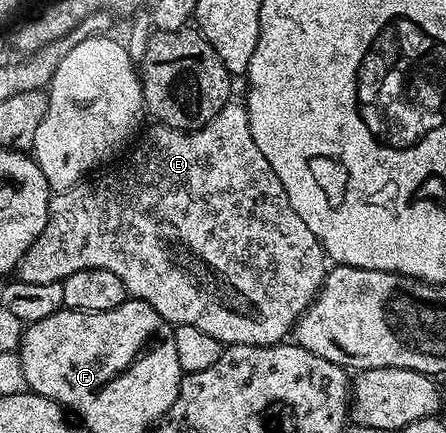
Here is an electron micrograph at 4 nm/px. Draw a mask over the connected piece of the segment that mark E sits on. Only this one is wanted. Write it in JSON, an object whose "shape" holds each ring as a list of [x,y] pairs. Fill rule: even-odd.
{"shape":[[[228,101],[220,109],[218,116],[214,116],[214,120],[207,122],[201,130],[175,130],[169,126],[152,124],[148,131],[143,131],[144,139],[142,134],[139,141],[115,165],[108,168],[113,170],[105,169],[87,180],[81,180],[77,186],[53,193],[48,200],[46,228],[42,228],[42,232],[34,240],[34,244],[30,244],[20,261],[19,281],[50,284],[63,282],[66,276],[82,272],[82,268],[106,268],[106,272],[114,272],[114,276],[118,276],[118,280],[126,284],[129,295],[135,301],[150,304],[150,308],[154,308],[158,316],[176,326],[202,328],[202,332],[233,346],[274,346],[283,343],[287,339],[284,337],[293,333],[296,321],[306,312],[310,303],[315,302],[316,294],[324,286],[324,278],[330,269],[330,259],[314,232],[306,228],[306,220],[302,220],[302,216],[294,212],[290,196],[286,196],[286,188],[282,188],[282,180],[278,180],[274,168],[270,168],[270,160],[266,160],[258,144],[254,144],[254,136],[250,136],[247,105],[243,101],[236,101]]]}

